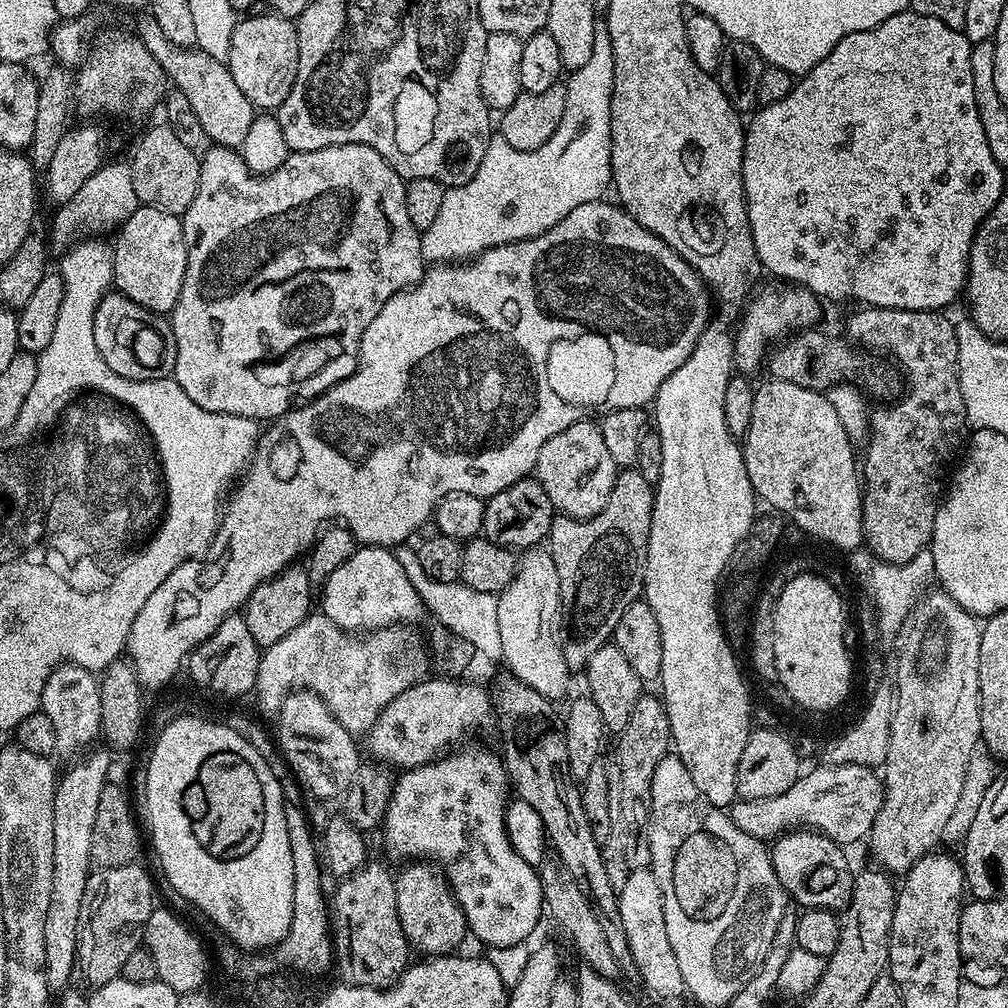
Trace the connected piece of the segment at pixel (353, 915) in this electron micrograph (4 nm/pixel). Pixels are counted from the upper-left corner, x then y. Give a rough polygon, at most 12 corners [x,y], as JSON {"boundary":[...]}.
{"boundary":[[365,862],[330,896],[334,964],[360,988],[410,966],[396,882]]}

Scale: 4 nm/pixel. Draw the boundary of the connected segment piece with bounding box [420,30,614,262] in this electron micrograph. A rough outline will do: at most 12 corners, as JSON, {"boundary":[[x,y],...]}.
{"boundary":[[594,34],[558,130],[494,138],[423,229],[428,262],[529,240],[612,182],[614,50]]}

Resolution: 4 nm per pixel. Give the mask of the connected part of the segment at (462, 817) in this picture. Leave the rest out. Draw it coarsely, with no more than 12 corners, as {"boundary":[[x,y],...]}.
{"boundary":[[449,751],[401,771],[382,823],[439,867],[489,949],[525,943],[546,884],[508,835],[510,772]]}

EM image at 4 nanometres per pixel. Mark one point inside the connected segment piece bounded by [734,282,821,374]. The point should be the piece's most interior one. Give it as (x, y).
(779, 307)

